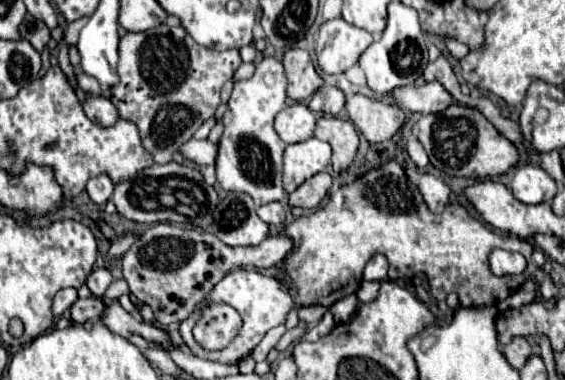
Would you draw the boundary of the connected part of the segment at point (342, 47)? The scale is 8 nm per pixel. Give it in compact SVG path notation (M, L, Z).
M332 19L320 25L316 41L318 65L324 73L344 73L350 69L362 51L372 43L372 35L344 19Z

